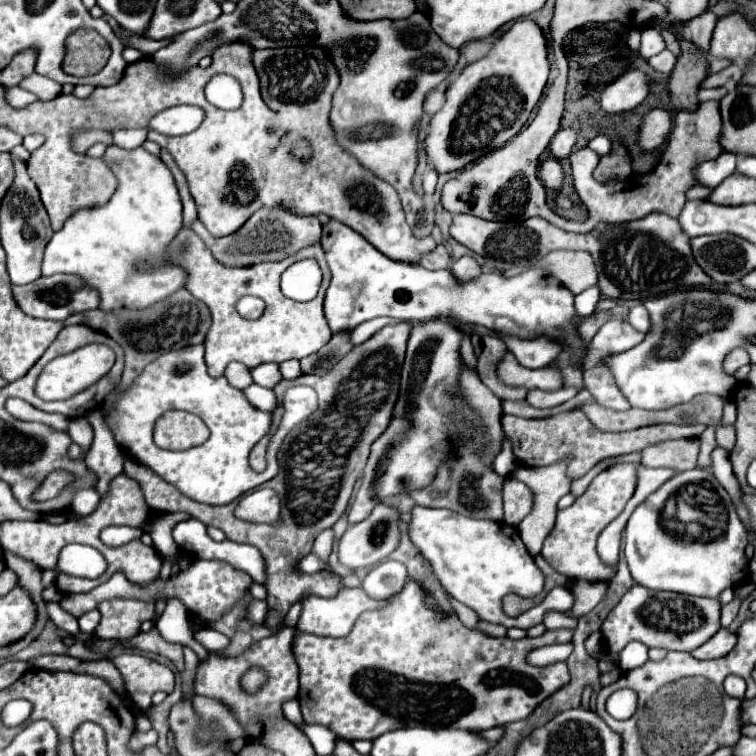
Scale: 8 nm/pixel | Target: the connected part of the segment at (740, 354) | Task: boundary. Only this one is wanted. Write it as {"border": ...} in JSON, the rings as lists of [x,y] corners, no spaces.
{"border":[[[732,350],[732,354],[726,356],[726,360],[724,360],[724,370],[736,372],[740,366],[744,366],[748,362],[750,360],[748,360],[748,354],[744,350]]]}

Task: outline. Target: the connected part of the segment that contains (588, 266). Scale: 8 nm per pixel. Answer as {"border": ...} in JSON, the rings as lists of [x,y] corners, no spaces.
{"border":[[[550,252],[542,258],[538,268],[552,272],[572,294],[580,294],[596,284],[596,266],[588,252]]]}

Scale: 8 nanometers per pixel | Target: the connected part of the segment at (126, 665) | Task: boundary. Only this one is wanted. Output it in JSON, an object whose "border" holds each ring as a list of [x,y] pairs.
{"border":[[[120,654],[116,656],[116,668],[124,678],[128,696],[140,710],[150,708],[150,698],[156,690],[166,694],[174,690],[174,672],[146,656]]]}

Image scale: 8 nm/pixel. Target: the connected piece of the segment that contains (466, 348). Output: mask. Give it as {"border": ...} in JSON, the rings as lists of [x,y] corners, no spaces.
{"border":[[[465,335],[462,339],[460,350],[462,350],[462,360],[464,360],[472,370],[476,370],[476,356],[474,356],[474,350],[469,335]]]}

